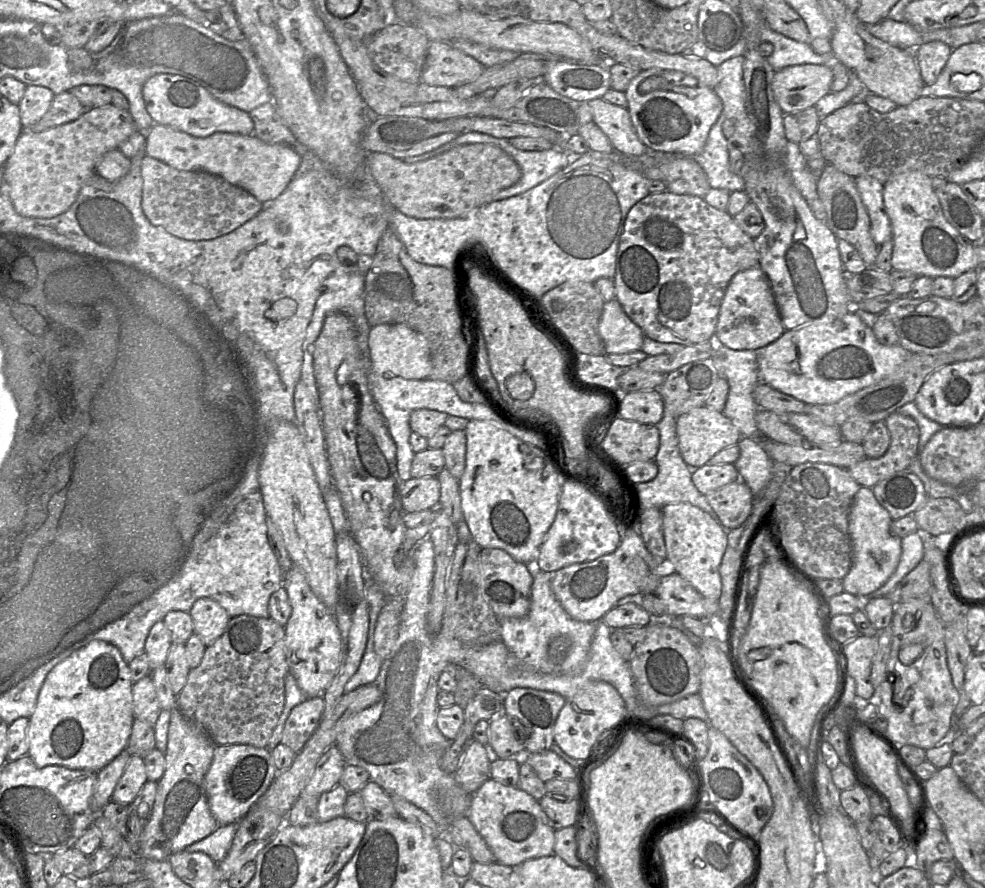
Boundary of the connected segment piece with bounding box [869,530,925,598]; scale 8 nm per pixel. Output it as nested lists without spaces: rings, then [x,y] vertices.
[[[915,531],[901,538],[901,556],[899,564],[887,582],[873,592],[869,598],[887,596],[895,586],[912,571],[923,559],[925,536],[920,531]]]

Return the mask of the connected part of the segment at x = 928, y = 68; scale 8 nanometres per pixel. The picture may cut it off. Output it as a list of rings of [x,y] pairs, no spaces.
[[[941,41],[925,42],[915,49],[915,58],[925,85],[931,85],[937,80],[952,50]]]

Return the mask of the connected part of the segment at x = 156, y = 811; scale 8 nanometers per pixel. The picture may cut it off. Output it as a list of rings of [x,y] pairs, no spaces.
[[[177,707],[169,711],[170,721],[165,752],[165,771],[157,782],[158,786],[152,813],[137,844],[139,856],[153,860],[165,860],[170,855],[185,850],[189,845],[209,836],[219,825],[208,805],[204,779],[211,765],[215,747],[221,745],[215,745],[205,731],[186,719]]]

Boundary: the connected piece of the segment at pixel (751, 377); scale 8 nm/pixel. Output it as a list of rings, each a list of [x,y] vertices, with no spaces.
[[[720,342],[714,343],[711,359],[720,375],[729,383],[729,395],[723,413],[739,429],[743,437],[757,438],[759,434],[756,414],[760,409],[754,399],[753,392],[760,382],[758,369],[758,352],[754,350],[733,350]]]

